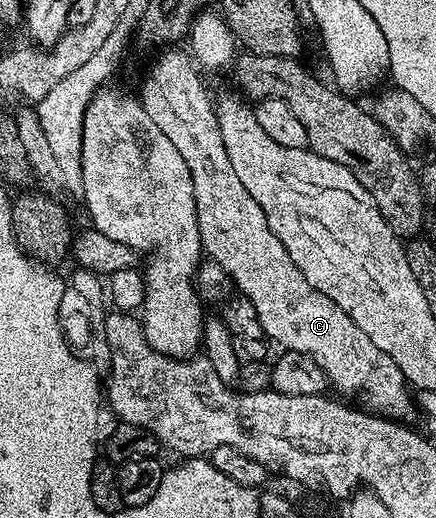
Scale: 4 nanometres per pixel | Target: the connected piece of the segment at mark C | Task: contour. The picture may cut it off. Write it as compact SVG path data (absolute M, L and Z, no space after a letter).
M170 46L163 49L163 52L149 68L138 93L138 99L146 114L157 124L158 130L178 146L178 154L186 158L186 166L190 170L190 178L194 186L194 202L196 203L196 221L198 222L198 234L200 235L200 247L203 255L211 263L224 269L229 281L234 285L243 299L248 300L254 306L258 314L258 322L262 326L264 336L272 339L274 343L281 344L281 349L289 352L298 352L301 356L307 356L313 360L325 374L328 375L329 385L333 389L337 388L340 392L352 396L357 392L360 395L359 403L367 406L373 413L385 414L390 418L408 418L414 412L414 396L410 391L410 385L404 379L402 370L326 294L314 290L306 278L302 278L302 270L290 262L290 254L286 254L286 246L270 230L266 222L266 214L258 202L242 186L242 181L238 179L238 174L234 174L234 166L230 166L230 158L226 158L226 150L221 146L219 139L208 140L208 128L213 127L214 120L211 115L215 113L213 101L208 100L208 94L198 76L199 71L193 62L191 55L181 47Z

